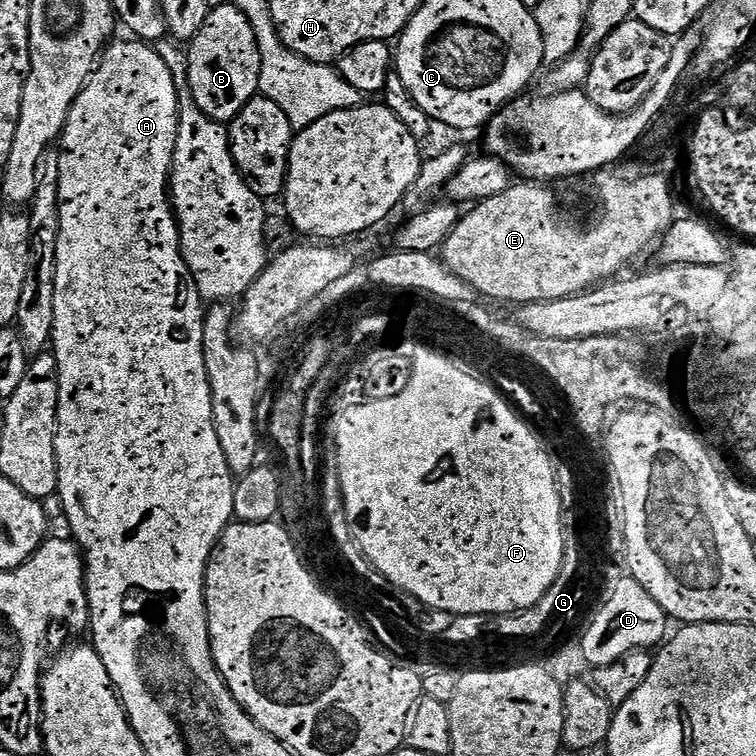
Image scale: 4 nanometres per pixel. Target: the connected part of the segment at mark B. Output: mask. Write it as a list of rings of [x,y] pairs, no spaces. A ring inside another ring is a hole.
[[[225,2],[211,9],[198,34],[187,49],[188,89],[194,102],[210,118],[231,122],[260,90],[260,47],[254,30],[236,8],[235,3]]]

